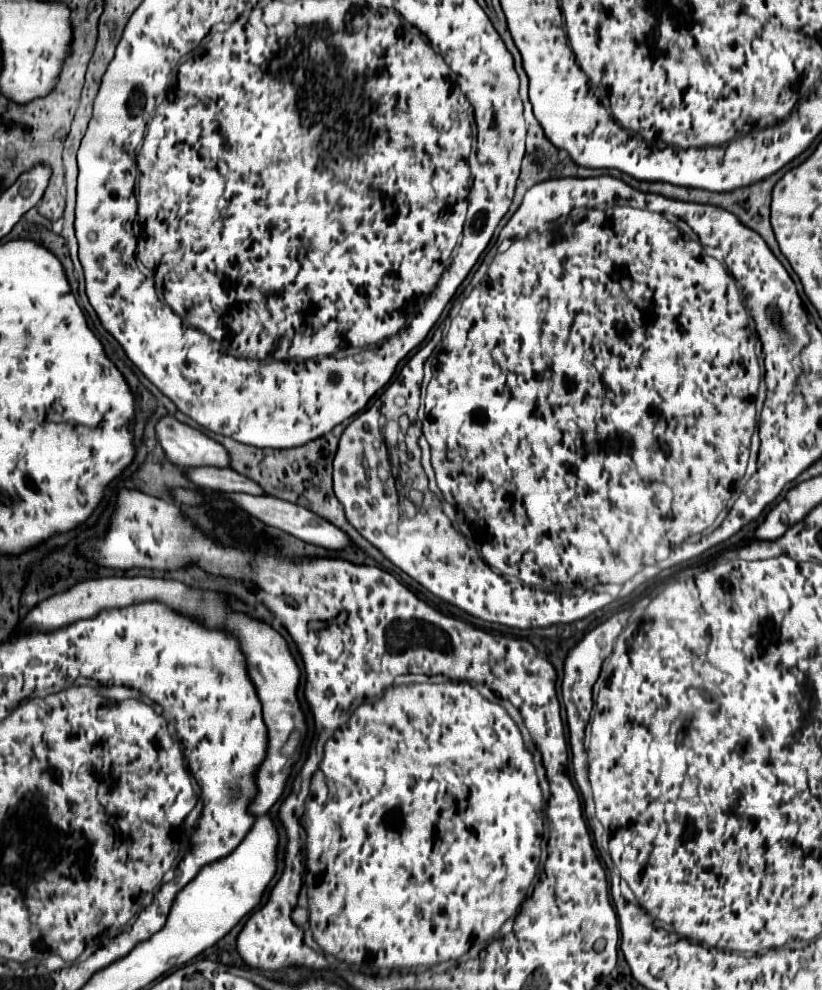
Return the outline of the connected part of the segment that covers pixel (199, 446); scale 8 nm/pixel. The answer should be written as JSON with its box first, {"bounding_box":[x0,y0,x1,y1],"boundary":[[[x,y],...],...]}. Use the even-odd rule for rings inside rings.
{"bounding_box":[154,415,230,467],"boundary":[[[166,415],[154,425],[158,443],[162,445],[166,457],[178,467],[200,467],[216,465],[228,467],[230,459],[226,449],[190,425]]]}

